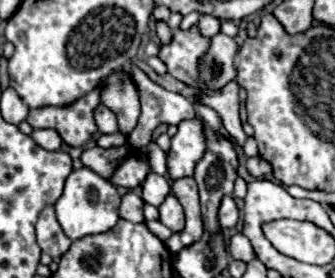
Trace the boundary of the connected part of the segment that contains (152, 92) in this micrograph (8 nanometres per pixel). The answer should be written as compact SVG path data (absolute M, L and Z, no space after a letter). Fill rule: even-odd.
M135 64L129 66L129 72L133 72L133 84L137 84L137 94L141 96L141 116L131 132L131 146L143 148L151 142L153 130L159 124L177 126L179 120L195 118L195 108L191 100L177 92L169 92L155 84L143 70L139 70Z

